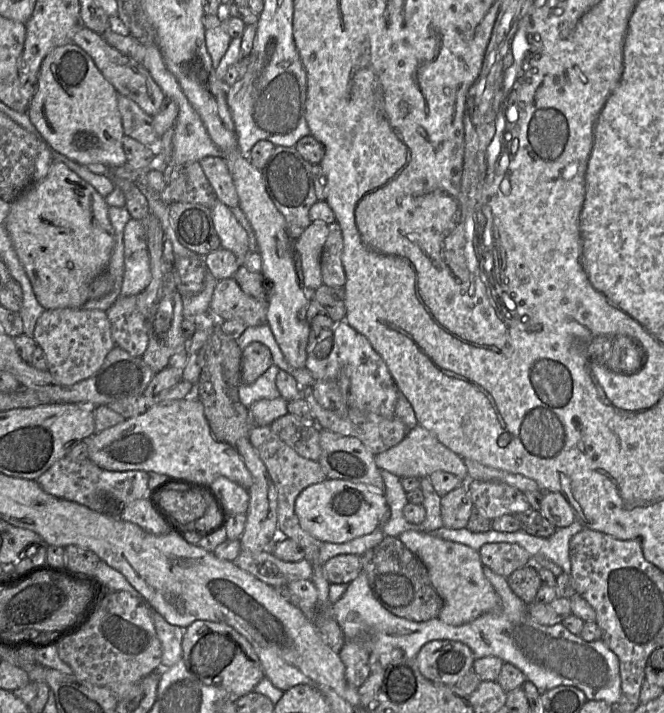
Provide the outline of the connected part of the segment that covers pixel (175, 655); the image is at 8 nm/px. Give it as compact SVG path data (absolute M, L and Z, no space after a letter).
M151 608L156 634L162 646L161 668L167 669L182 659L182 639L186 628L172 625Z

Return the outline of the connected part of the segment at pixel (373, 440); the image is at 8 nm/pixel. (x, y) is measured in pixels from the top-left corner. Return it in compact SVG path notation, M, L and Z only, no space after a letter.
M312 386L303 387L303 397L307 401L312 416L320 429L338 433L343 436L355 437L375 456L399 444L409 430L411 430L397 417L386 419L354 408L348 408L346 416L339 416L334 412L323 408L317 402L313 395Z

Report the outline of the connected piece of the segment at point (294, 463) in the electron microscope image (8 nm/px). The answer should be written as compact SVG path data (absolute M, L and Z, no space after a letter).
M254 425L249 432L248 439L265 464L277 491L277 528L283 535L298 543L304 550L305 559L313 567L311 581L318 593L317 609L330 612L332 605L329 599L330 583L325 577L324 564L319 559L319 550L322 542L301 527L295 513L295 501L298 495L308 486L325 481L327 478L326 474L318 461L309 460L298 455L272 431L270 426Z

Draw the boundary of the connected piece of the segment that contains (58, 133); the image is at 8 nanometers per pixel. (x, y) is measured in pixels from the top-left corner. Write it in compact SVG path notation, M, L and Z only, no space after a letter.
M72 42L54 48L43 59L38 89L30 100L27 115L53 152L82 166L102 164L117 168L126 164L118 95L92 58Z

